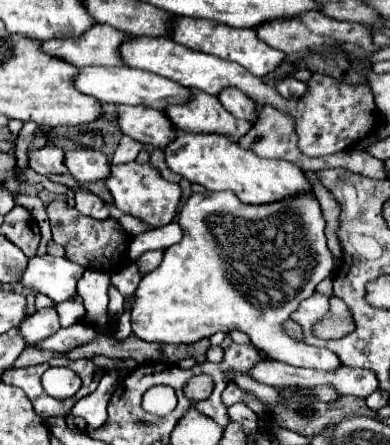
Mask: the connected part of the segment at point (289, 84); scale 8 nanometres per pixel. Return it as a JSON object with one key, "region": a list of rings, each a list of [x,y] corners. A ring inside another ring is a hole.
{"region":[[[287,78],[287,80],[279,82],[275,88],[283,98],[303,98],[307,94],[307,84],[299,82],[295,78]]]}

